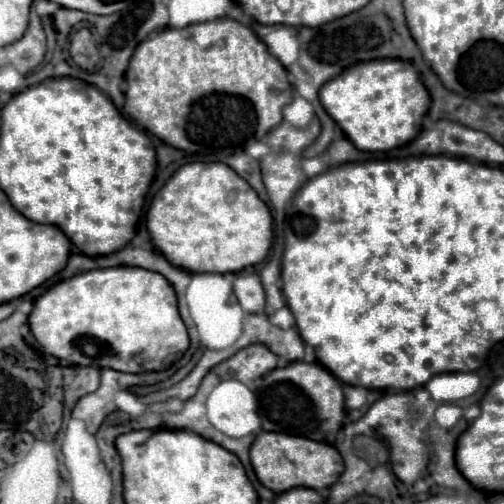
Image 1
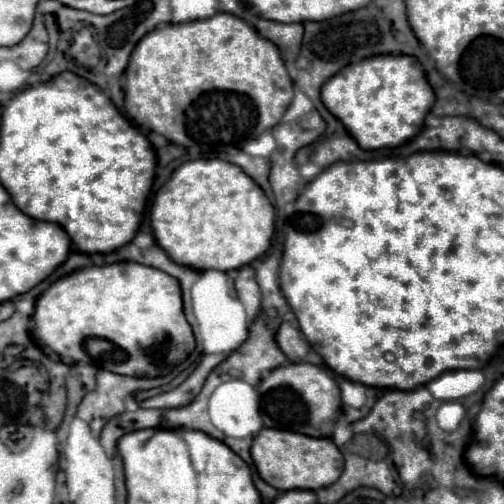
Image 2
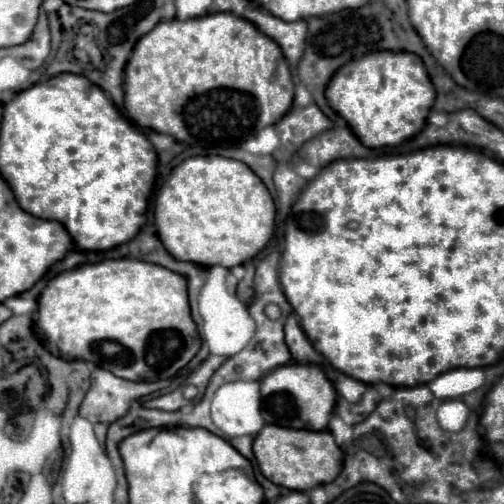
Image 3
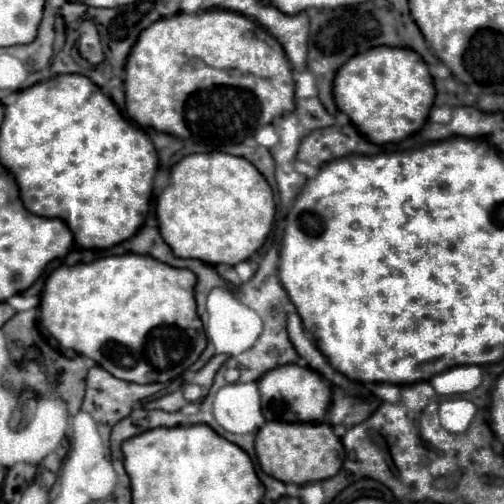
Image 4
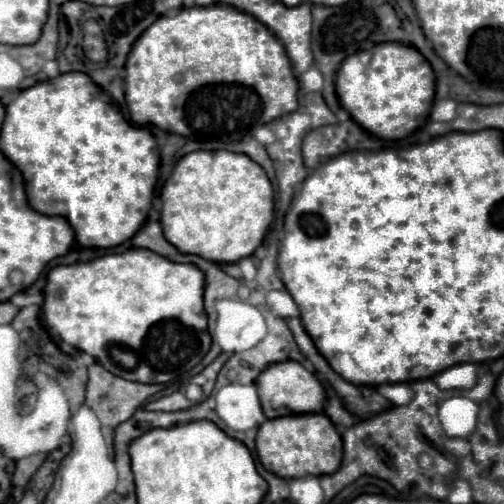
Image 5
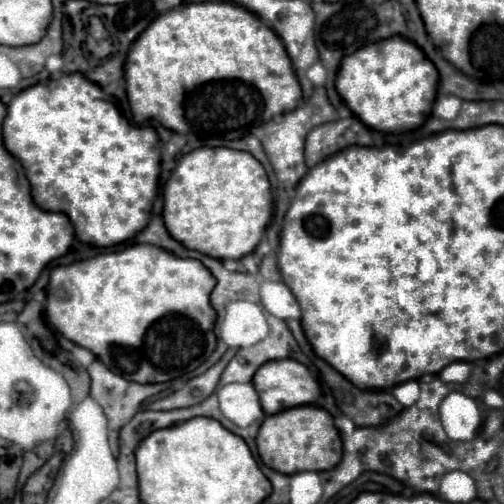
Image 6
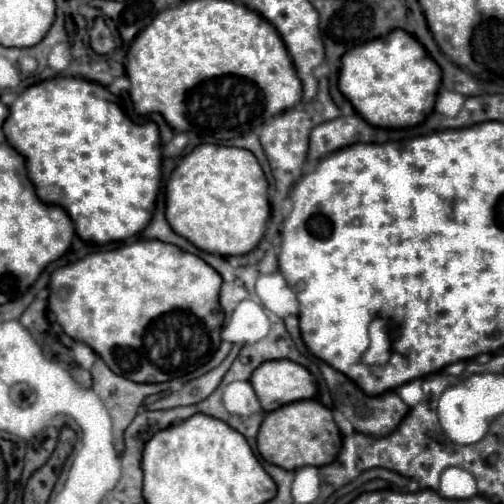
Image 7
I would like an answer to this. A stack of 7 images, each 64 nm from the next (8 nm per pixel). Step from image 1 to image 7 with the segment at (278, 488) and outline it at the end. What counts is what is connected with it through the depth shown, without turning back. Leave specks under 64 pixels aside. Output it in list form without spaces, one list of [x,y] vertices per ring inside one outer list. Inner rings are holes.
[[[302,400],[268,412],[260,432],[258,432],[258,452],[260,456],[284,470],[298,470],[304,466],[326,466],[332,464],[340,452],[342,438],[340,430],[334,424],[332,412],[316,400]]]

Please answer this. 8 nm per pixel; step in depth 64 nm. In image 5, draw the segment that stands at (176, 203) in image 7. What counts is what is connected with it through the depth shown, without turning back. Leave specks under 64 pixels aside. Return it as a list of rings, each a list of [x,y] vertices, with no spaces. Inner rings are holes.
[[[198,150],[180,158],[160,198],[166,240],[182,254],[196,254],[216,264],[234,264],[252,256],[274,216],[274,192],[266,172],[246,154],[228,150]]]

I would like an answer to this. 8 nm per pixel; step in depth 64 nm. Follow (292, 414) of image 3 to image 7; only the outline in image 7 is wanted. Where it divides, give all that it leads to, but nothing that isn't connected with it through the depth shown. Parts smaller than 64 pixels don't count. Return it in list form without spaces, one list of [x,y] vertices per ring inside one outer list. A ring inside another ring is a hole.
[[[272,360],[260,364],[252,372],[250,384],[266,412],[316,396],[312,374],[302,364],[292,360]]]

